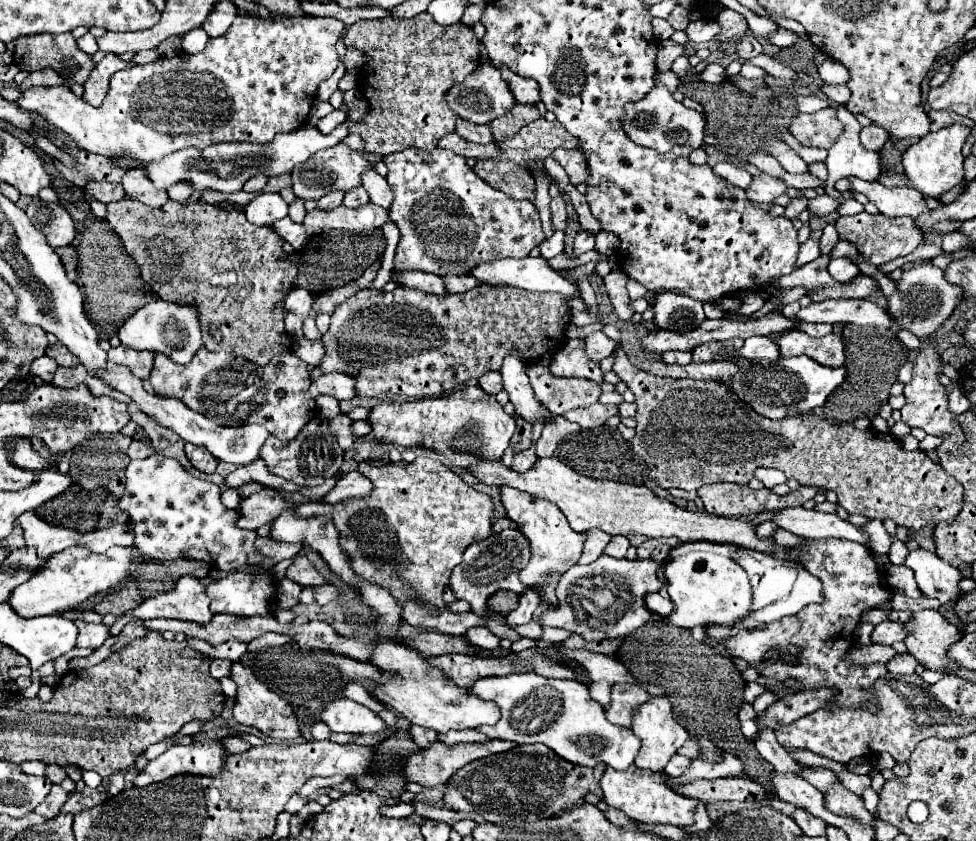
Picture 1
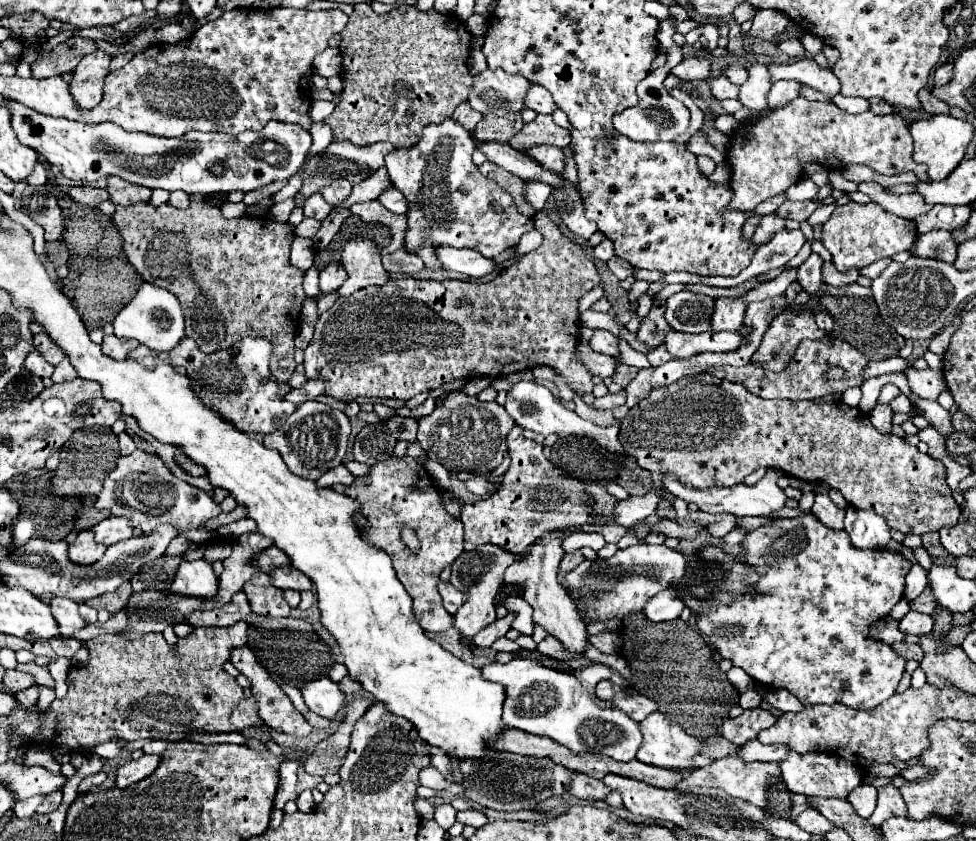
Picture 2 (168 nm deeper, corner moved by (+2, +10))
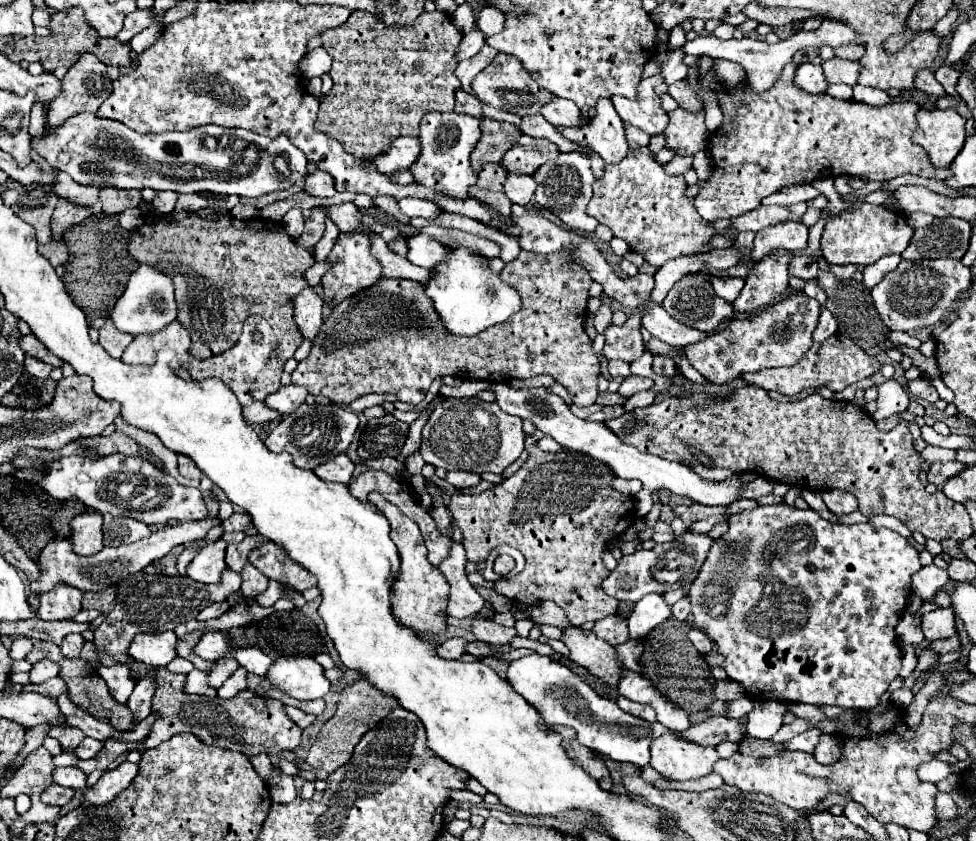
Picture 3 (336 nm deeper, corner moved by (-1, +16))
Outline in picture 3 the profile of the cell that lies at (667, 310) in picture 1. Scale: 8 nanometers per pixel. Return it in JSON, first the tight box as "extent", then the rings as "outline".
{"extent":[661,278,733,332],"outline":[[[697,278],[675,282],[661,306],[675,320],[701,332],[713,332],[721,322],[733,318],[733,306],[715,294],[711,282]]]}

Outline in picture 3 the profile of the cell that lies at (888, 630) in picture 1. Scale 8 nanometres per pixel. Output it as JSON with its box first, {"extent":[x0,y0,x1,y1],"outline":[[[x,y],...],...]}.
{"extent":[921,608,957,642],"outline":[[[939,608],[935,612],[923,614],[921,628],[923,628],[925,638],[929,642],[943,640],[943,638],[951,638],[957,632],[955,630],[955,616],[953,616],[951,608]]]}

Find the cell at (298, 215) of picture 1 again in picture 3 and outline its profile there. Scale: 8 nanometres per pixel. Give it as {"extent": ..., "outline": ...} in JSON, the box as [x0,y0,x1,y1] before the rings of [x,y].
{"extent":[283,210,305,238],"outline":[[[289,210],[285,216],[283,216],[283,226],[285,226],[285,232],[291,236],[291,238],[299,238],[301,232],[303,232],[303,224],[305,224],[305,218],[301,214],[301,210]]]}

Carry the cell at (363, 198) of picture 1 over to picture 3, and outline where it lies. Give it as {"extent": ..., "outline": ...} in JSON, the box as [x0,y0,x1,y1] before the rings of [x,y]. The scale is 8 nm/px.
{"extent":[303,170,337,198],"outline":[[[315,170],[313,174],[307,174],[303,188],[305,188],[307,194],[321,196],[321,198],[337,194],[335,186],[333,186],[333,178],[327,176],[327,172],[321,172],[321,170]]]}

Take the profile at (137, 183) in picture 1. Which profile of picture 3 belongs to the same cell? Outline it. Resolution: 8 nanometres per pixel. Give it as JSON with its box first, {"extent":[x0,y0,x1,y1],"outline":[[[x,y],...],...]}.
{"extent":[99,188,141,214],"outline":[[[103,188],[99,194],[101,212],[103,214],[121,214],[127,208],[137,208],[141,202],[139,190],[117,190],[117,188]]]}

